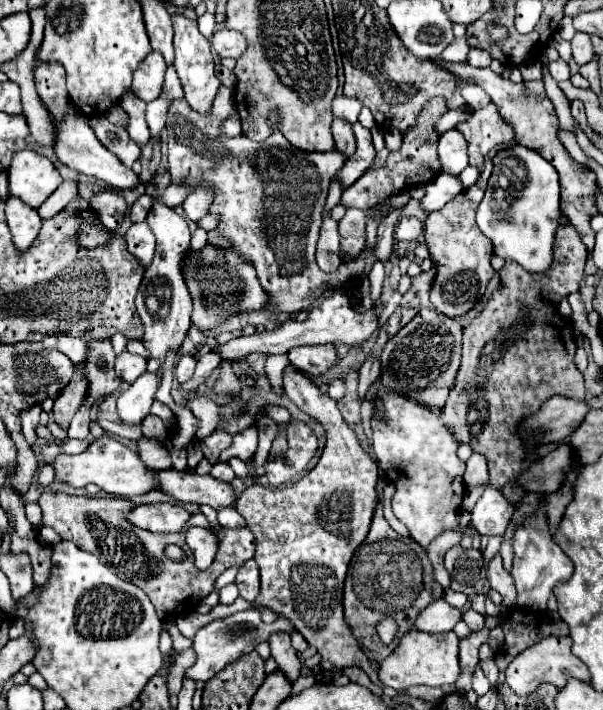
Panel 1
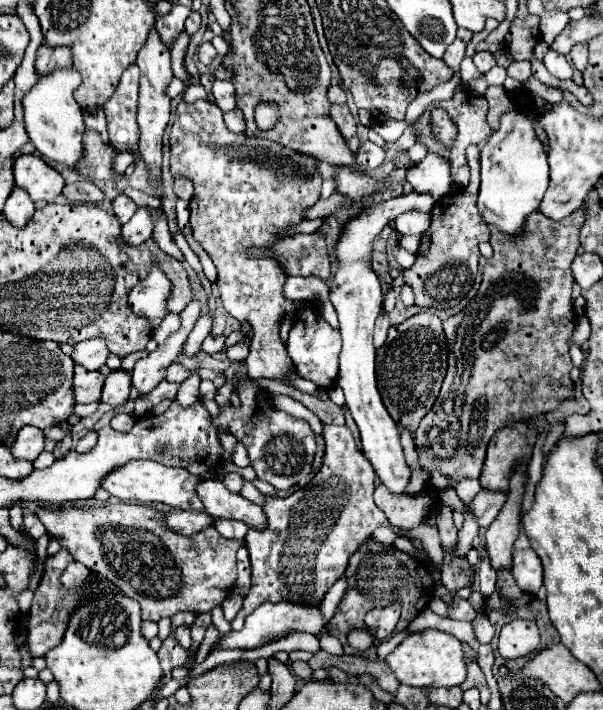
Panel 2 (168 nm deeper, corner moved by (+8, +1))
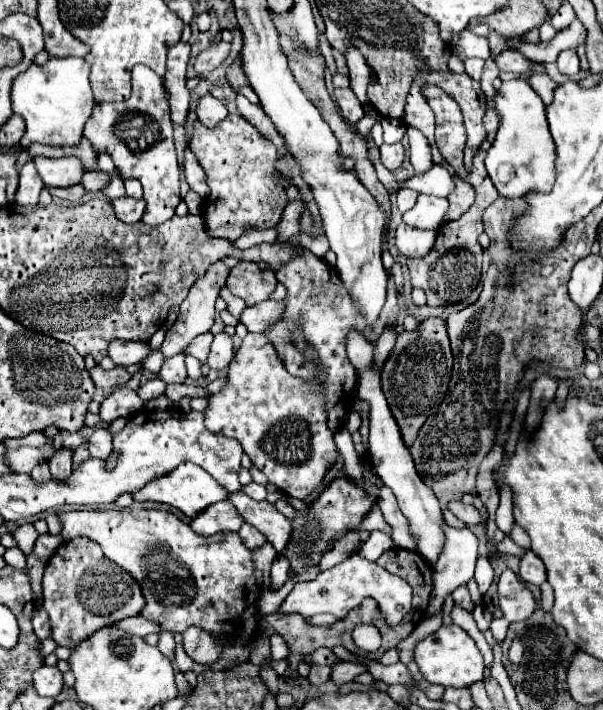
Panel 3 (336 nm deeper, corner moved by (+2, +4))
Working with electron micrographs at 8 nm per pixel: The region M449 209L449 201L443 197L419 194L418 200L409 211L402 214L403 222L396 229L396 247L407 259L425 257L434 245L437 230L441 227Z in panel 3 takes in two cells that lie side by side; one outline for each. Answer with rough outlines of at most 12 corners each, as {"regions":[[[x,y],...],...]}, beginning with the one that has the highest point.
{"regions":[[[419,194],[402,214],[416,229],[438,230],[448,199]],[[401,223],[396,247],[407,259],[425,257],[437,230]]]}

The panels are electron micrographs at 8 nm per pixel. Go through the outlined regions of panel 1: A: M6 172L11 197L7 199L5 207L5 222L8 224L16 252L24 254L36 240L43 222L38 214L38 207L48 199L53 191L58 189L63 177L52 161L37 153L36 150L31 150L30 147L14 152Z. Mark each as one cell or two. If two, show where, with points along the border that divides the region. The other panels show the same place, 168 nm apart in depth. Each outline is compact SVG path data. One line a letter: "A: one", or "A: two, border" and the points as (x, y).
A: two, border (11, 196), (17, 196), (36, 210)

